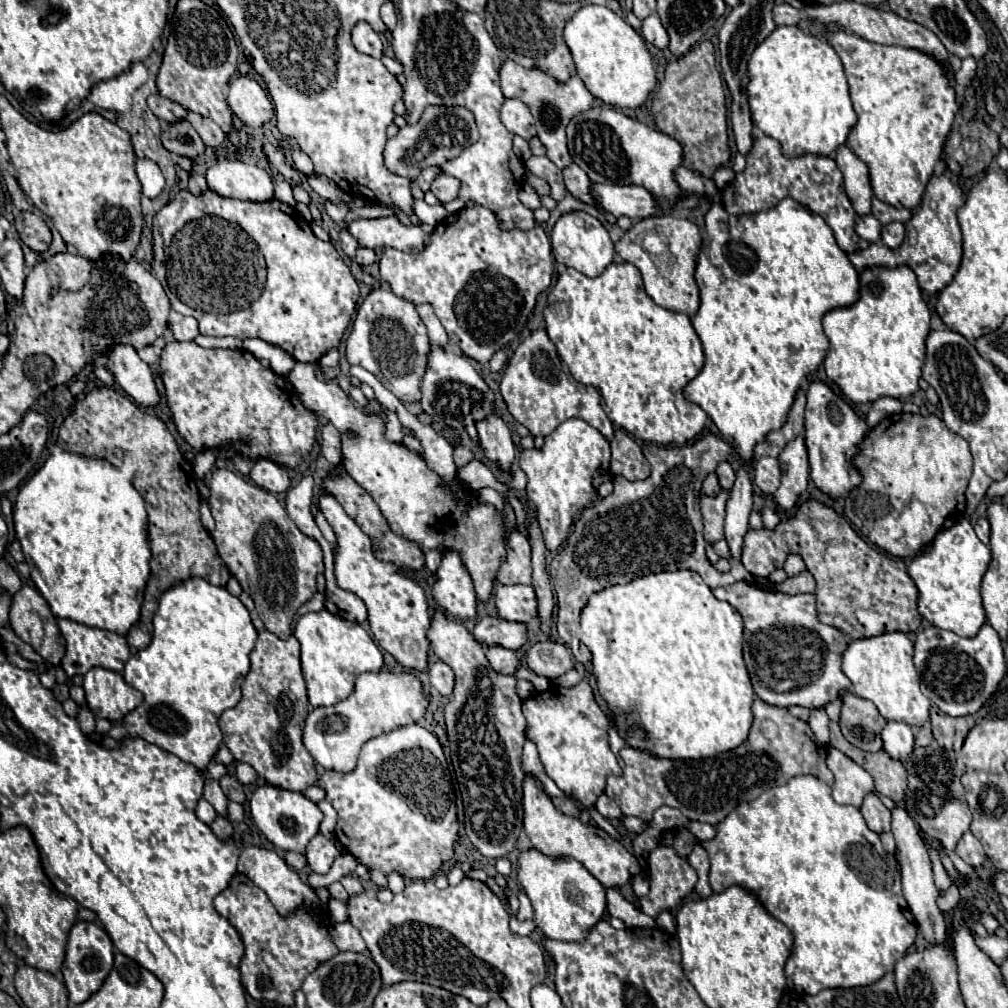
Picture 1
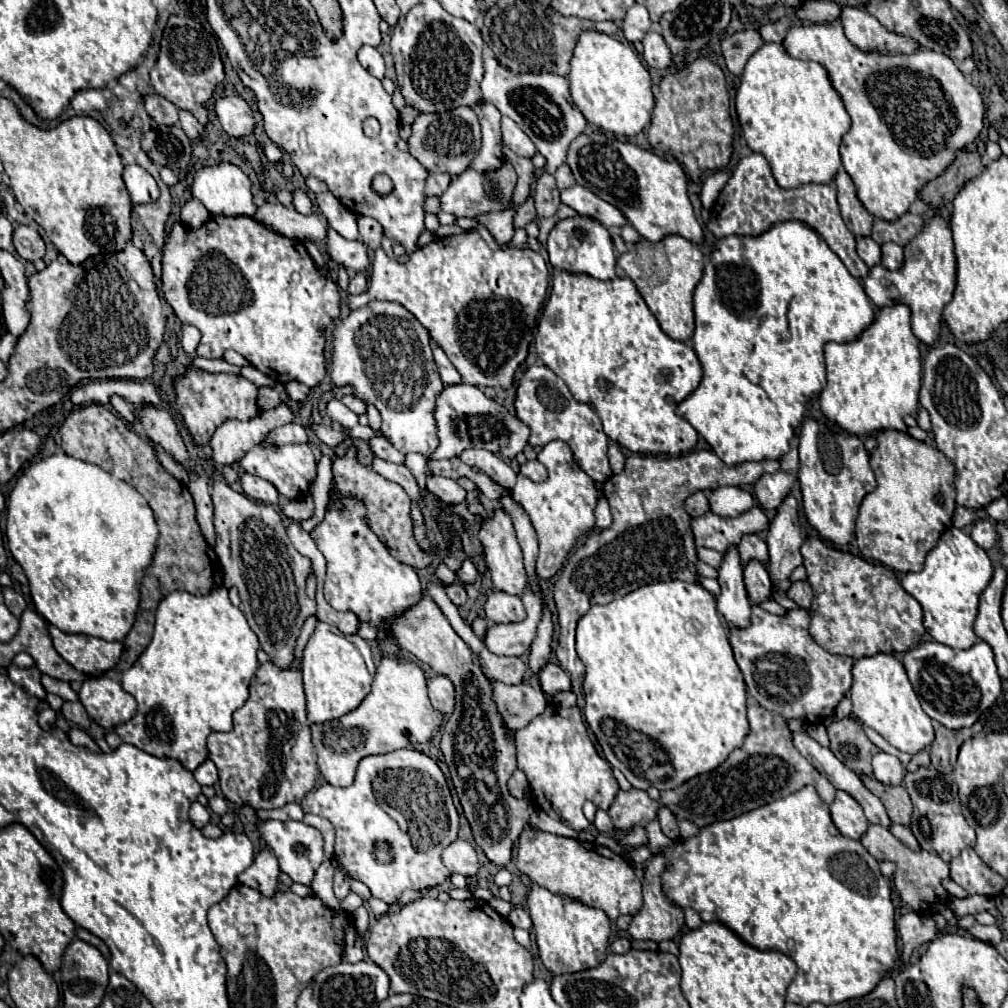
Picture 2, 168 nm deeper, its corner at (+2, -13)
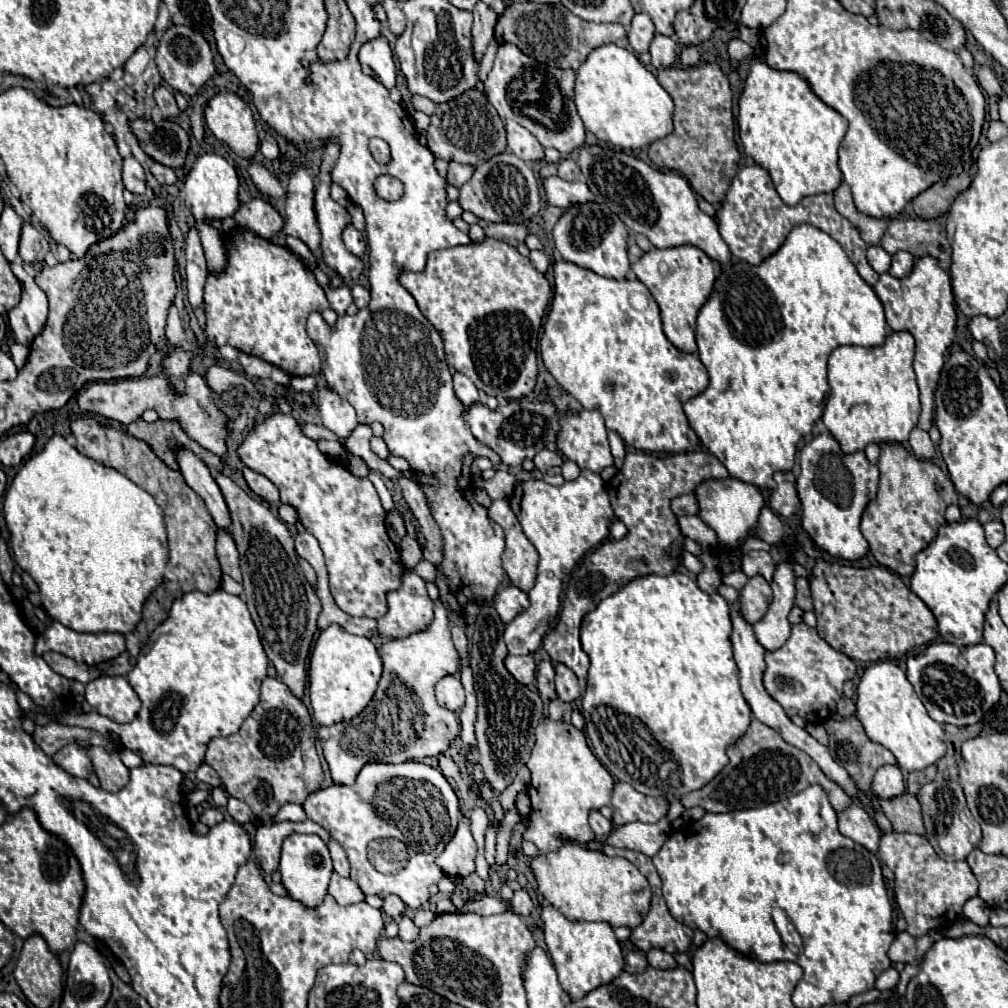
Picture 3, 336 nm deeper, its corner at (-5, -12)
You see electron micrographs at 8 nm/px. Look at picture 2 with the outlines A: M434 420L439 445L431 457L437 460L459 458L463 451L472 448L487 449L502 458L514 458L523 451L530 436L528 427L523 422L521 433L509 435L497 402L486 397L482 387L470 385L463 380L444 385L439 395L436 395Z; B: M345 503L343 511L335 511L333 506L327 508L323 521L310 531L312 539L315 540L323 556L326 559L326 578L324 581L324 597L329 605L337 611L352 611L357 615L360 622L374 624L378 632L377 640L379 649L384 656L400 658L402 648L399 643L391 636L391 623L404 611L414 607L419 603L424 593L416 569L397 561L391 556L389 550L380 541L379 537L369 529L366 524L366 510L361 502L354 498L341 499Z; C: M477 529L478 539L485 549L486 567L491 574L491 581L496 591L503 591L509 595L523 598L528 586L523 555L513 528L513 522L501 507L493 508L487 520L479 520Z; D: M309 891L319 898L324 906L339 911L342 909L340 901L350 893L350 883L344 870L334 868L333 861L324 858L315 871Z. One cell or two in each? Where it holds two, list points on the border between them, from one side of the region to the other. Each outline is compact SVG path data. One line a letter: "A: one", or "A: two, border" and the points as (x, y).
A: one
B: one
C: one
D: two, border (336, 868), (332, 888), (333, 894), (339, 902)

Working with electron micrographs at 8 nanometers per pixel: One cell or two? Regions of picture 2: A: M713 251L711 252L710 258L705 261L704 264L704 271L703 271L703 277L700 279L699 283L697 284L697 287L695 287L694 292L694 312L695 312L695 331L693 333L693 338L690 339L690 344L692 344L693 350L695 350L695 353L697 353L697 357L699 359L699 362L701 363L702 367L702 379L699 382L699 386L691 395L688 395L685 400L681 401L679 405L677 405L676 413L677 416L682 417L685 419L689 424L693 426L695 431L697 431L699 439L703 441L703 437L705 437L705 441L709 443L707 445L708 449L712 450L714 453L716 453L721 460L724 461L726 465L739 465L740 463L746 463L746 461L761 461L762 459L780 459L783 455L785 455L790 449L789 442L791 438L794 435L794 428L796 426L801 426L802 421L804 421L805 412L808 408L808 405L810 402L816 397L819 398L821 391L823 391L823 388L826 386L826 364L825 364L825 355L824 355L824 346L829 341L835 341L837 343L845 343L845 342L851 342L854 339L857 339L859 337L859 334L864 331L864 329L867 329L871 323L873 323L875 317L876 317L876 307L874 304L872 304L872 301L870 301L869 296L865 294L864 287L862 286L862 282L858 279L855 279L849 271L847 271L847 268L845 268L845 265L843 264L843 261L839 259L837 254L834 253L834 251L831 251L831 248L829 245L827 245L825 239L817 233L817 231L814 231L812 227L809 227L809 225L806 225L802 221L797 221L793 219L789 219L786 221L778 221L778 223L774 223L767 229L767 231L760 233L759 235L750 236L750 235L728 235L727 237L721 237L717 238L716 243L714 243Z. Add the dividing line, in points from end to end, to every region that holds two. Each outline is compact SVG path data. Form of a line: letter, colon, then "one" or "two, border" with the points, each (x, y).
A: one

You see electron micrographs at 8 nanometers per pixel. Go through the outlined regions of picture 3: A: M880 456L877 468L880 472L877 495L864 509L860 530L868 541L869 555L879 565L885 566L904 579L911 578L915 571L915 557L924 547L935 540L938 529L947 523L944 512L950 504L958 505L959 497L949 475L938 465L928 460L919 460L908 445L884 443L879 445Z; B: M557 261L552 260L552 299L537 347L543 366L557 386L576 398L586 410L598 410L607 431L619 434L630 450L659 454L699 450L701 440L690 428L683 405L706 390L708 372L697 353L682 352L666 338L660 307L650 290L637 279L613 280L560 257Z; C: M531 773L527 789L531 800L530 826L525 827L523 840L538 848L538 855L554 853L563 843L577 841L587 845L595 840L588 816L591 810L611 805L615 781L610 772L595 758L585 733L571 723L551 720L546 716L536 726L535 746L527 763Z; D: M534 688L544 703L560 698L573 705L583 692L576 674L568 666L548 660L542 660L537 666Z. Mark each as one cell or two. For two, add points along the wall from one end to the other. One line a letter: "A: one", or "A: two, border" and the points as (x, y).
A: one
B: one
C: one
D: two, border (553, 663), (554, 688), (558, 697)

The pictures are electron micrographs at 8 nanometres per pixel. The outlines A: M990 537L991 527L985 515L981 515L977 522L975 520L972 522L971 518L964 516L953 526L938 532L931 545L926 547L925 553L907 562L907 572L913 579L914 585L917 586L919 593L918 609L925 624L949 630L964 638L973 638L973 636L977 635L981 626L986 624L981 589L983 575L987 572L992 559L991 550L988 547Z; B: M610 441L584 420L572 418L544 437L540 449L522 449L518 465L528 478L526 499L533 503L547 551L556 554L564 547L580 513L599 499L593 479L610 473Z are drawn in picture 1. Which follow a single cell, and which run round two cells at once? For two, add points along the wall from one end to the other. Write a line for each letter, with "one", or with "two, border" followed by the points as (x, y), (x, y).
A: two, border (973, 522), (974, 533), (987, 545)
B: one

